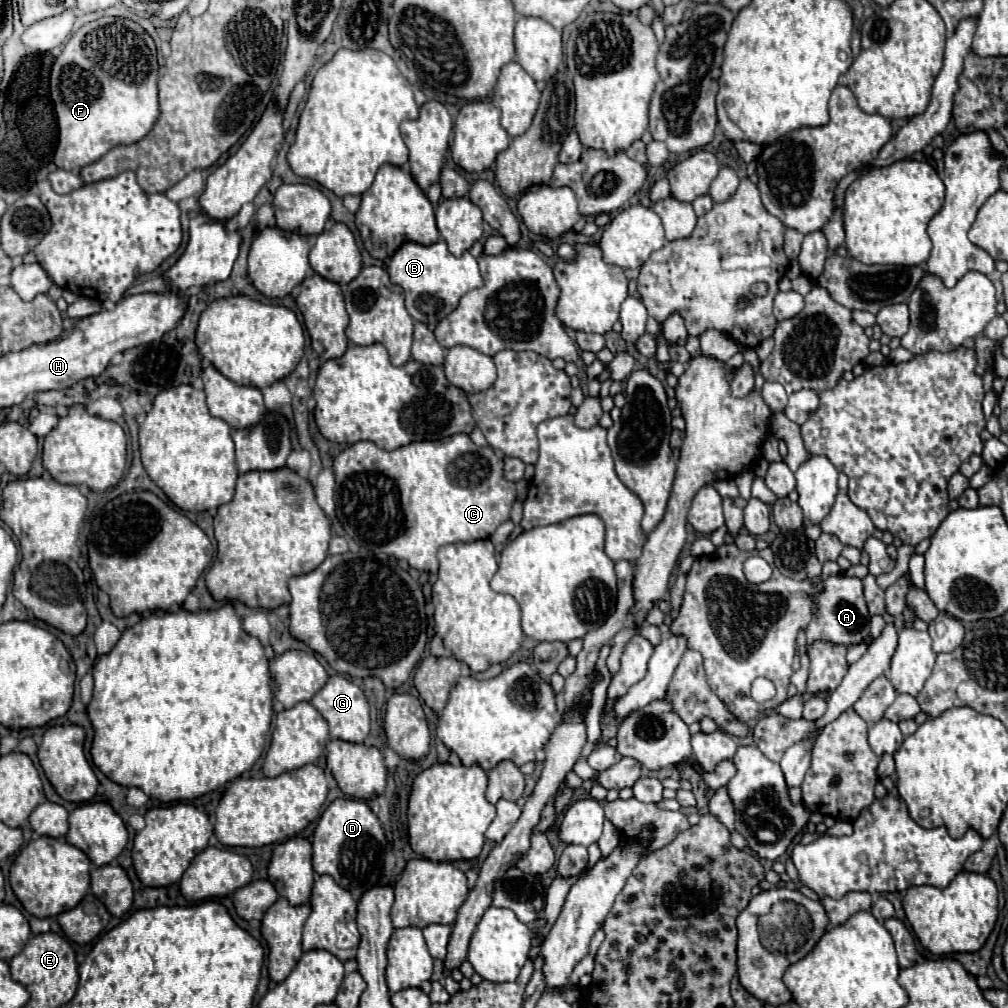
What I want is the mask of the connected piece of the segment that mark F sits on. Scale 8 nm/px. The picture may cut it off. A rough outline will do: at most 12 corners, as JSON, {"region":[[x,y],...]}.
{"region":[[105,16],[49,76],[57,168],[79,174],[159,116],[155,44]]}

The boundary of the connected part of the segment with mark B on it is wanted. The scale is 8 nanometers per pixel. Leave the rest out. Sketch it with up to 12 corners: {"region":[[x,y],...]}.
{"region":[[405,242],[389,260],[411,318],[435,328],[483,284],[469,252]]}

